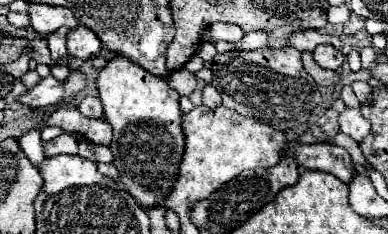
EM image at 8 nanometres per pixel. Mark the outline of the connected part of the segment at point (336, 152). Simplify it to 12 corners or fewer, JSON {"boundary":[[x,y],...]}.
{"boundary":[[332,143],[300,145],[294,153],[304,169],[318,169],[350,183],[356,165]]}

